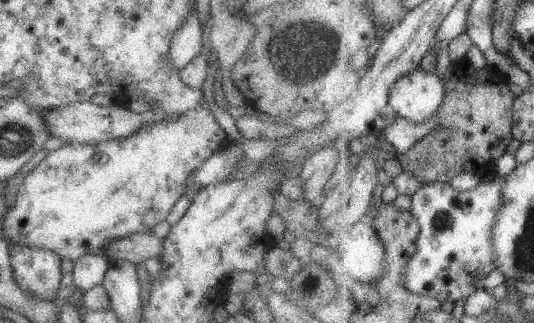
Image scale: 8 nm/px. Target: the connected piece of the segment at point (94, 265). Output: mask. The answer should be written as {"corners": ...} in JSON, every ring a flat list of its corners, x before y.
{"corners":[[93,253,81,255,75,261,71,271,72,283,82,292,90,287,102,285,108,263,104,255,93,255]]}

